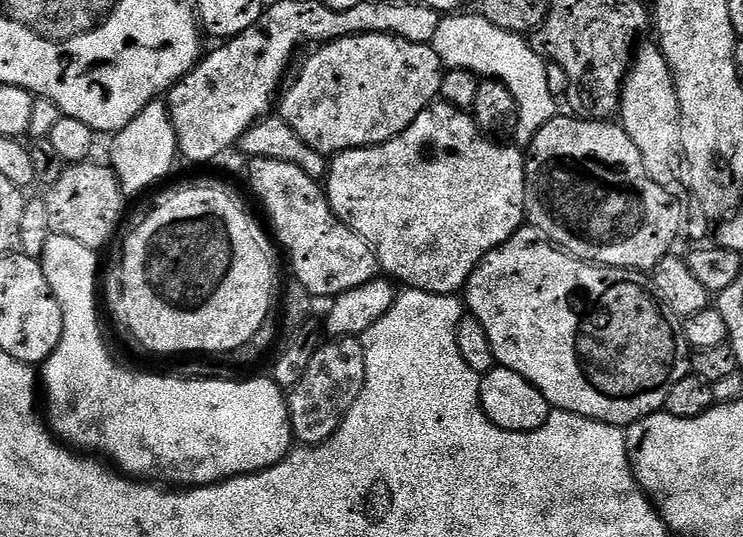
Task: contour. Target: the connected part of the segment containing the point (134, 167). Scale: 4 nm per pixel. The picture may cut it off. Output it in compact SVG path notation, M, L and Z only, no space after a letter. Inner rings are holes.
M167 103L147 104L121 132L115 133L112 140L112 160L110 167L120 180L120 188L126 194L144 192L151 184L156 184L178 160L176 131L168 113Z

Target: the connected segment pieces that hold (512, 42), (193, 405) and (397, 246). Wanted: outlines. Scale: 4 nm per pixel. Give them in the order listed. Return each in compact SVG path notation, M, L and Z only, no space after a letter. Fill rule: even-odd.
M448 14L441 19L438 34L434 34L432 39L432 48L445 69L457 68L473 72L478 78L499 80L510 90L516 99L518 113L514 133L521 140L519 143L527 146L531 144L534 134L538 134L538 130L558 112L557 97L552 96L546 87L546 61L532 49L523 35L494 26L494 22L482 14L464 15Z
M52 236L46 242L46 250L44 251L42 257L42 265L46 278L46 282L49 284L49 288L52 291L52 296L58 302L58 306L61 307L62 314L62 336L61 341L58 342L58 346L54 351L48 356L48 359L42 364L42 400L48 403L48 420L46 416L46 424L49 429L54 433L57 440L63 442L65 445L71 446L73 449L79 450L84 454L95 454L100 458L107 458L123 475L129 478L135 478L138 480L143 480L145 482L159 482L164 486L179 486L181 489L187 490L189 488L200 488L203 484L218 484L221 480L230 480L233 476L248 476L251 472L261 472L266 470L270 466L279 464L289 452L292 451L294 447L294 441L292 438L292 423L290 422L290 414L288 413L288 401L286 399L285 389L278 387L278 385L273 382L270 378L264 378L264 380L179 380L176 376L151 376L148 372L127 372L124 368L119 368L116 365L116 360L114 357L108 353L108 348L104 345L104 336L100 333L100 320L96 317L96 256L97 253L91 248L82 246L82 242L74 242L73 240L68 240L64 236Z
M433 102L428 105L414 122L402 133L388 140L385 144L373 144L370 148L352 148L349 152L340 152L331 157L326 173L326 195L332 212L350 230L357 232L374 250L376 263L384 268L393 281L399 282L408 288L417 288L423 292L433 292L439 296L451 296L459 293L472 277L472 271L480 264L480 260L488 252L506 243L525 223L524 195L526 194L526 178L524 166L526 156L519 147L499 148L495 139L489 138L480 131L475 119L465 109L455 108L443 102Z

